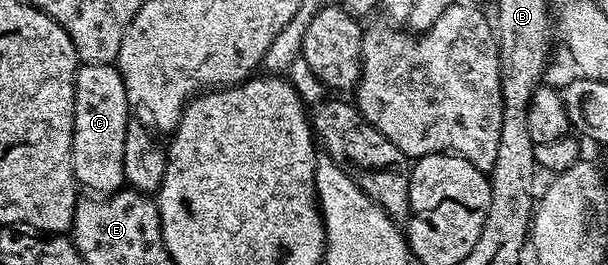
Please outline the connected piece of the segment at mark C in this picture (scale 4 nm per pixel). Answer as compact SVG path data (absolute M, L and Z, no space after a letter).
M80 63L75 70L75 113L71 139L71 165L76 185L88 188L91 194L110 194L125 184L125 126L129 119L129 105L125 82L115 64Z

